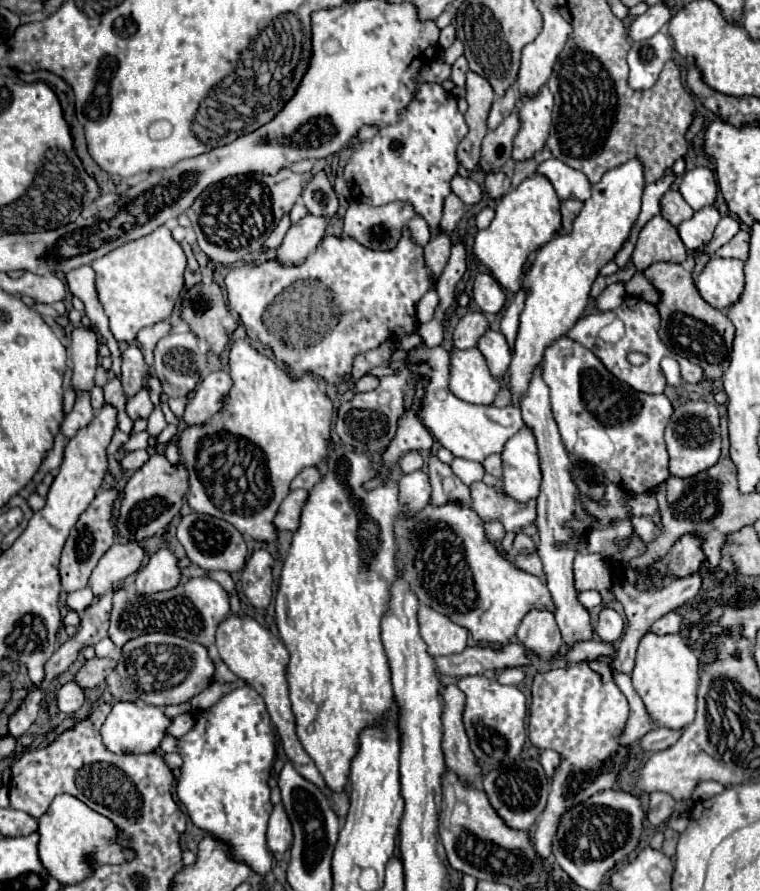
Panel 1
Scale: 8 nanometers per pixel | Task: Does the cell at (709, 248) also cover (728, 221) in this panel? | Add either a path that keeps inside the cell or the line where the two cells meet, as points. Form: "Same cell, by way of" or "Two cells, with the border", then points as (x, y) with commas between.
Same cell, by way of (724, 235)

